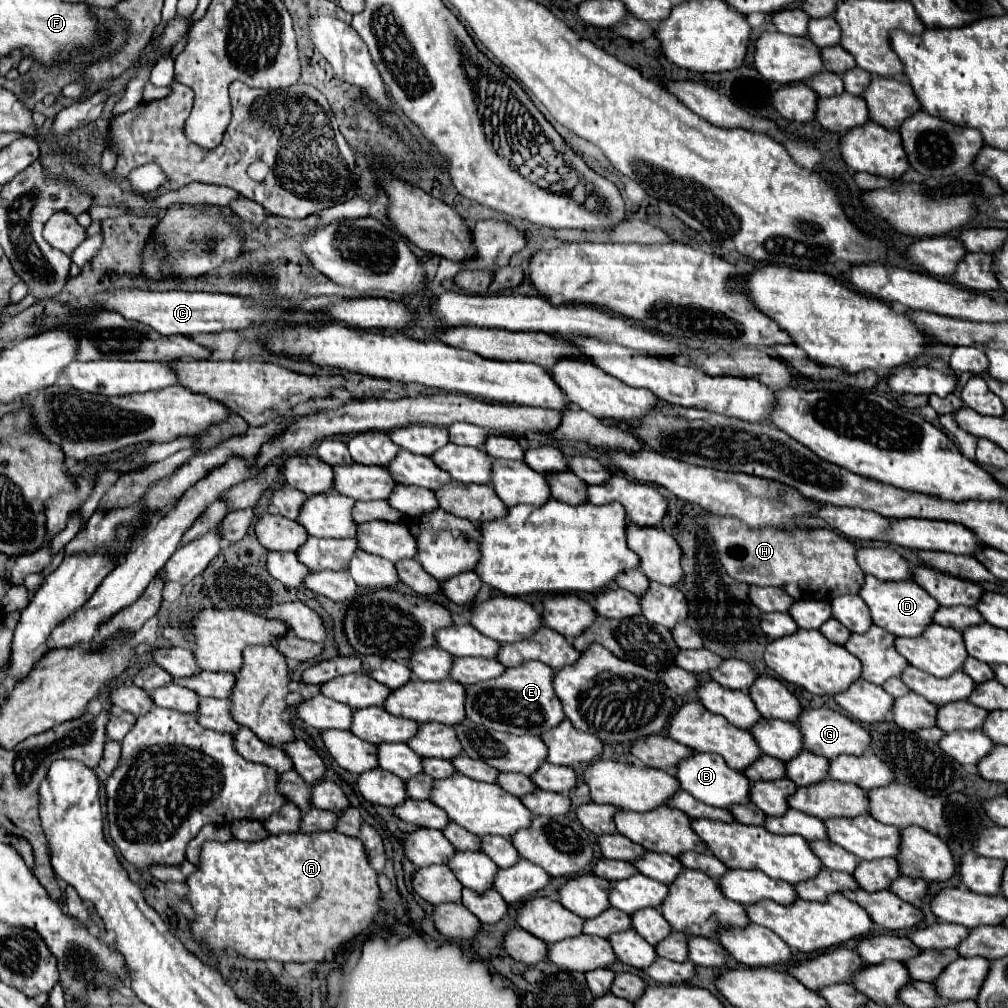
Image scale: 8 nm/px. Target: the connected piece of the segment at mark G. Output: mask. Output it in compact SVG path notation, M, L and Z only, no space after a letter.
M812 708L812 710L802 710L800 716L794 722L802 734L804 740L804 750L824 756L824 758L836 758L840 754L854 754L860 756L868 744L870 744L870 736L868 732L854 720L850 720L848 716L842 716L836 710L830 708Z

